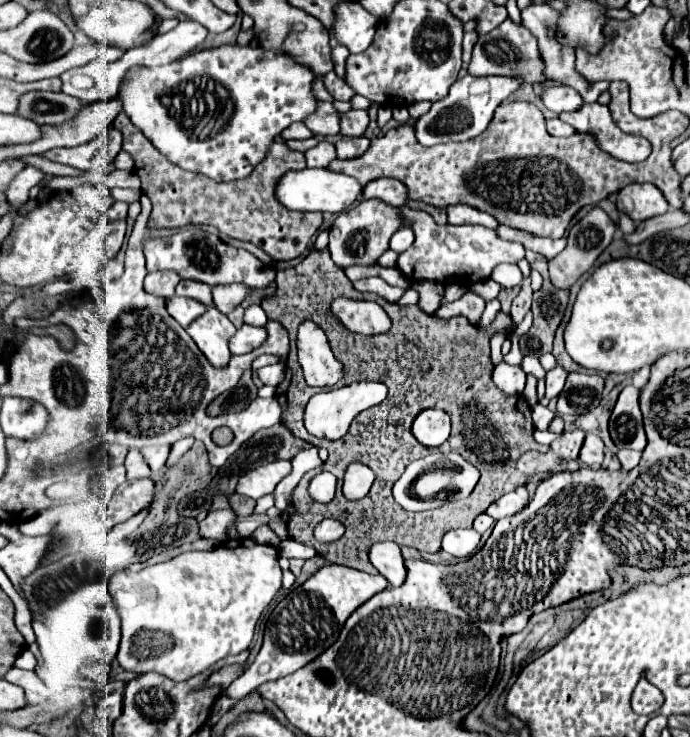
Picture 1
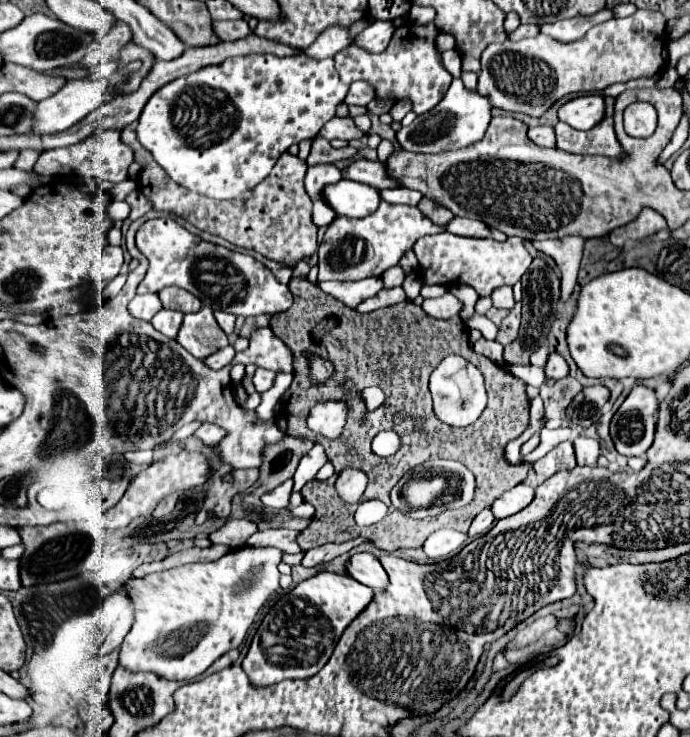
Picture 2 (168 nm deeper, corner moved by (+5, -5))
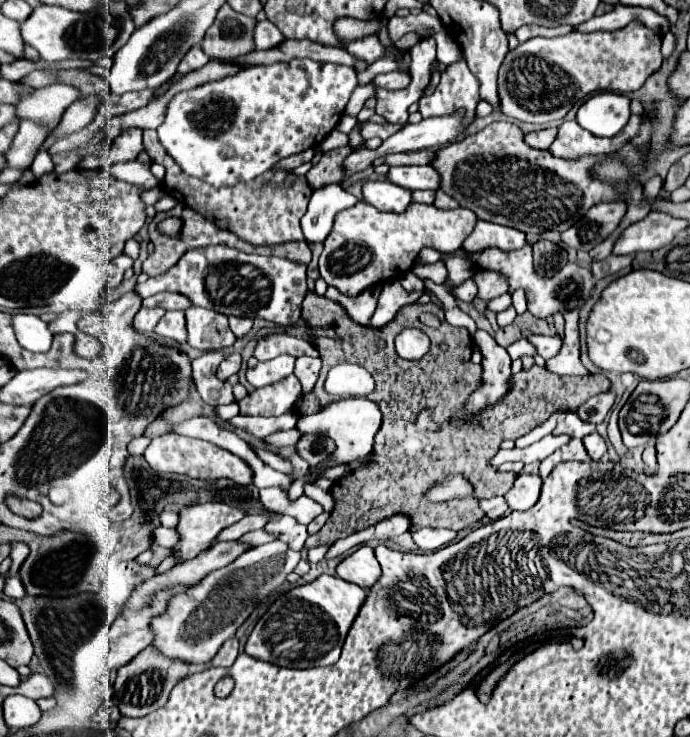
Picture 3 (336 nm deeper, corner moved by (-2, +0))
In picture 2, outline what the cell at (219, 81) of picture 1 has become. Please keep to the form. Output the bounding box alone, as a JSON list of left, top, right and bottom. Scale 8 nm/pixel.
[137,54,349,200]

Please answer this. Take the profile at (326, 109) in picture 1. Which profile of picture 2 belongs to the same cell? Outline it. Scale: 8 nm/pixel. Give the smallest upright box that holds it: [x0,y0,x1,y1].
[319,118,365,140]

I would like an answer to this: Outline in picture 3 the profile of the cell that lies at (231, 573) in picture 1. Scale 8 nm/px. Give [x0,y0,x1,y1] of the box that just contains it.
[150,541,300,663]

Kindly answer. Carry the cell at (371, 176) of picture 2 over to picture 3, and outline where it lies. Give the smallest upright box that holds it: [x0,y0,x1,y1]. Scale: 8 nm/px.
[386,165,438,189]

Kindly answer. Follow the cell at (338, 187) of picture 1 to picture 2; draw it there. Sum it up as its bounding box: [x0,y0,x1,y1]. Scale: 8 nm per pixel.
[325,178,381,218]

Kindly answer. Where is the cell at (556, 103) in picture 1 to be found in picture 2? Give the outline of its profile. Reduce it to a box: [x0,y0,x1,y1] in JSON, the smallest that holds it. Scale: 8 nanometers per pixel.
[559,94,605,130]

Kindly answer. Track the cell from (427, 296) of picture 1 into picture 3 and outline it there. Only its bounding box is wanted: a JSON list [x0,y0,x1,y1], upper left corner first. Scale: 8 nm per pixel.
[472,271,508,301]

